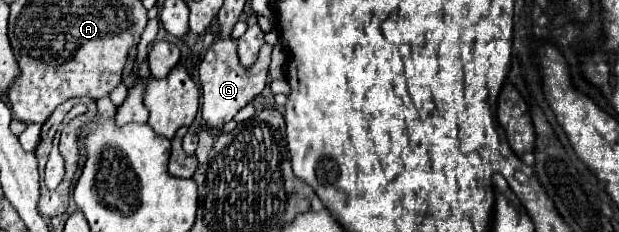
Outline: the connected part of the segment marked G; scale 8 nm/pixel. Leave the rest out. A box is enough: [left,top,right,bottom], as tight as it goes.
[200,41,272,131]

